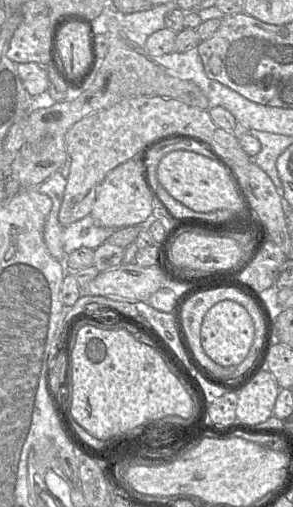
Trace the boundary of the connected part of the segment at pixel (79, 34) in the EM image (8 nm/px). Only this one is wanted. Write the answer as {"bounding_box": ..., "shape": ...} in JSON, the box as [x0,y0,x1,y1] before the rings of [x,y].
{"bounding_box":[57,22,92,81],"shape":[[[79,22],[67,24],[58,34],[57,47],[69,79],[80,81],[92,64],[87,27]]]}

